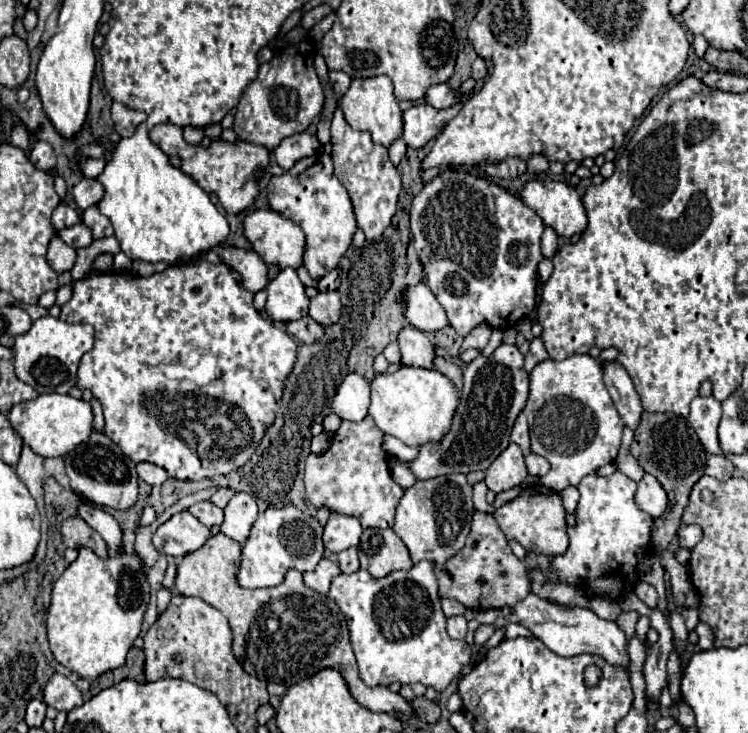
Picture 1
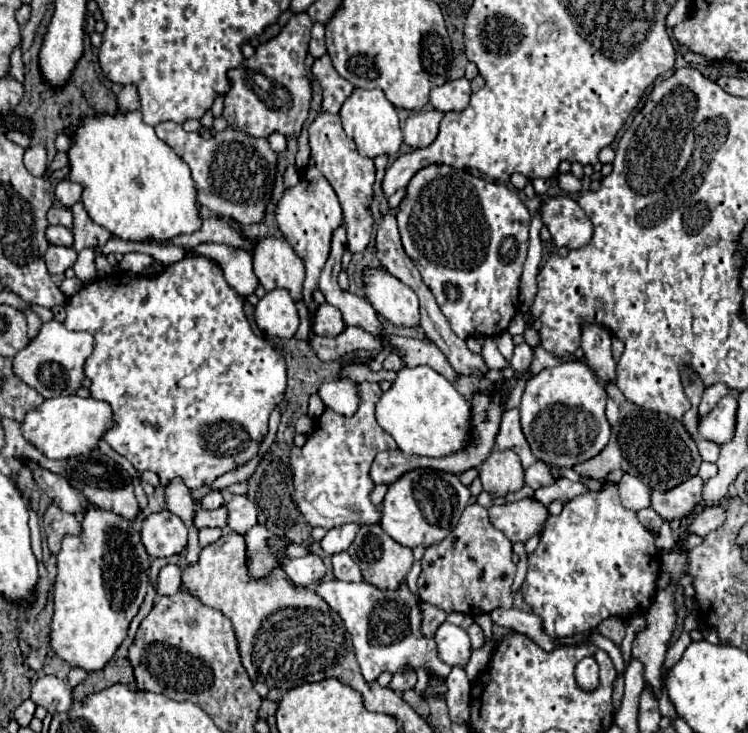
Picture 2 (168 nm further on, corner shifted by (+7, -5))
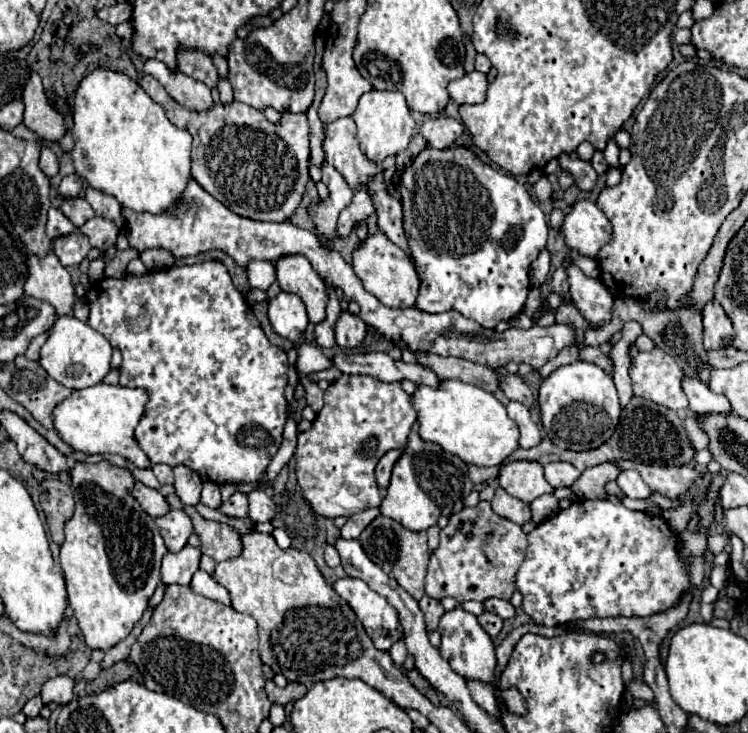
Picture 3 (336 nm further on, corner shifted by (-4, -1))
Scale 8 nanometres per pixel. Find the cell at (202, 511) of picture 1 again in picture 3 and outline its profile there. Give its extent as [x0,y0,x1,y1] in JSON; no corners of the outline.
[218,493,248,517]

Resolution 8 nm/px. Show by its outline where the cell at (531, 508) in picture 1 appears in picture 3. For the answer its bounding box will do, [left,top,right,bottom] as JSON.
[492,489,532,525]

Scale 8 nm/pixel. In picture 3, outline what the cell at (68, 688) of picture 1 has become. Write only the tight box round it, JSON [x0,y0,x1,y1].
[42,675,74,705]

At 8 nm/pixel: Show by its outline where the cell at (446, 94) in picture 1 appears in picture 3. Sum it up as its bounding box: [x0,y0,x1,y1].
[448,71,488,105]

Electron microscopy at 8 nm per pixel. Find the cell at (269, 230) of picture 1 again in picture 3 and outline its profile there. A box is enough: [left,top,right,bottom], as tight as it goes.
[274,255,326,323]

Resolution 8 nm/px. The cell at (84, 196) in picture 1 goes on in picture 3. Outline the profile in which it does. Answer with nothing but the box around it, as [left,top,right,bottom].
[60,173,82,197]

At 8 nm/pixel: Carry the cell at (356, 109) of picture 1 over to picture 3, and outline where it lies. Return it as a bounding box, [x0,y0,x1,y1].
[352,89,416,163]

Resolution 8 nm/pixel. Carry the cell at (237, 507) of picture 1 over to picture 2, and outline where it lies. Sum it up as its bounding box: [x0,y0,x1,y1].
[227,495,257,535]

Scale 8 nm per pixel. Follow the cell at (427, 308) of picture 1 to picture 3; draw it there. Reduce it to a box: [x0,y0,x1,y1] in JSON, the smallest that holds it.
[352,233,420,309]

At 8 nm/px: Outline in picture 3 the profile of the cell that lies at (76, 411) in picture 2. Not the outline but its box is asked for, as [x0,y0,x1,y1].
[52,383,150,469]

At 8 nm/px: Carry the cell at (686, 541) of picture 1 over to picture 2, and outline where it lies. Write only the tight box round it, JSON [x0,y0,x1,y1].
[689,505,725,537]

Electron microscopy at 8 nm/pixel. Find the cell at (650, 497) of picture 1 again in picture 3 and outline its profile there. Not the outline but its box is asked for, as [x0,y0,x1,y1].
[616,469,652,499]

